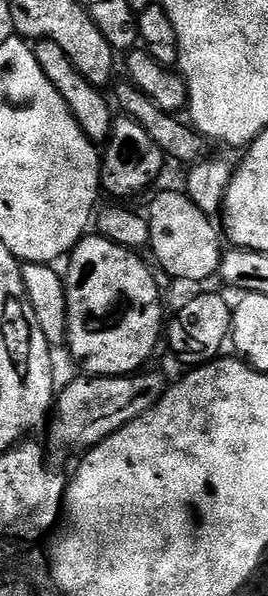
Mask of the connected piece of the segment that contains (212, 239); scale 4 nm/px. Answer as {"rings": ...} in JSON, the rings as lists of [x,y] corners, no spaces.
{"rings":[[[163,191],[157,194],[147,210],[150,223],[150,252],[169,275],[168,278],[208,282],[218,274],[222,261],[223,244],[218,228],[193,203],[186,192]]]}

